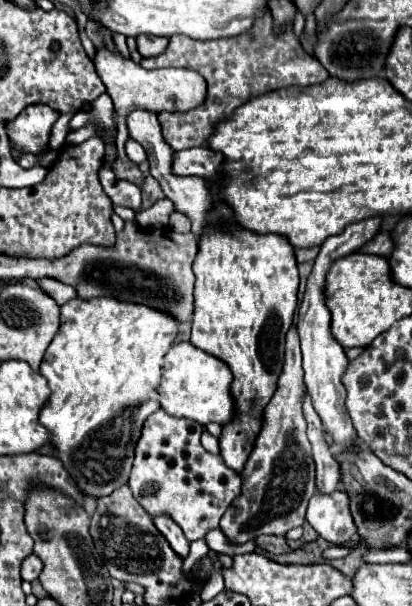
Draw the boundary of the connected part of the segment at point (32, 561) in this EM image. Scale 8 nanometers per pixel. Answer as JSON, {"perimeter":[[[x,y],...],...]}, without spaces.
{"perimeter":[[[36,555],[26,557],[24,563],[22,563],[22,579],[24,579],[24,581],[34,581],[34,579],[38,579],[42,567],[44,567],[44,565],[42,565],[42,561],[40,561]]]}

